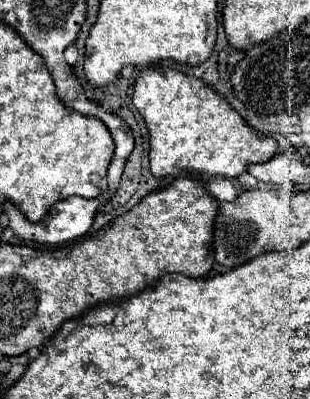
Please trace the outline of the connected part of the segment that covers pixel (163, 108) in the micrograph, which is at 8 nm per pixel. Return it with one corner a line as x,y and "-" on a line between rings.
152,66
140,72
134,84
132,102
136,110
146,120
150,132
150,170
154,176
176,176
182,170
186,172
204,172
208,176
224,176
238,178
246,172
248,164
266,162
276,154
276,140
268,134
256,132
248,126
240,114
226,102
226,98
218,96
210,86
206,86
200,78
178,72
170,66

